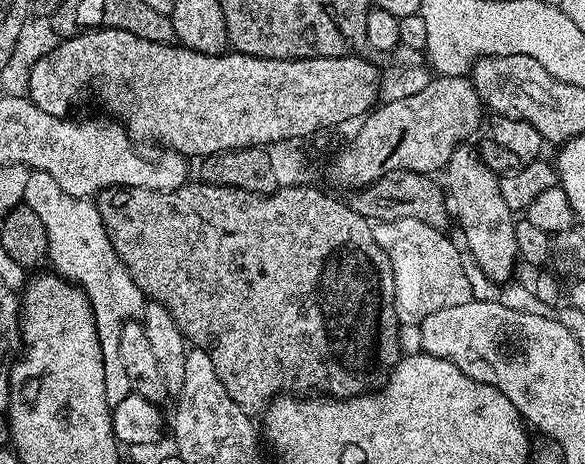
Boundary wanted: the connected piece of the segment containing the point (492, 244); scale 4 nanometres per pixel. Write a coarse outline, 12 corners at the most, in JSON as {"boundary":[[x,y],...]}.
{"boundary":[[453,149],[445,195],[470,258],[492,281],[519,259],[500,176]]}

